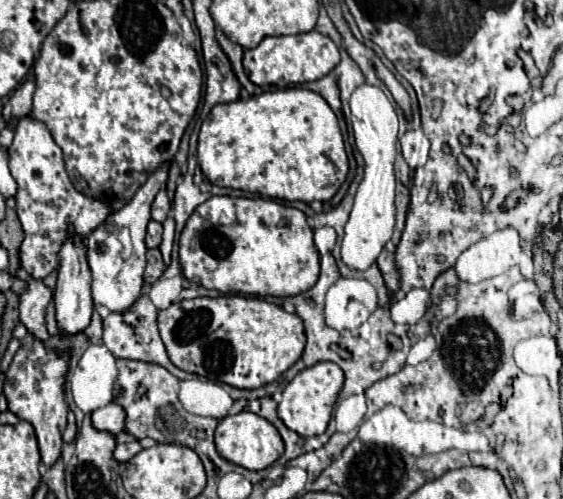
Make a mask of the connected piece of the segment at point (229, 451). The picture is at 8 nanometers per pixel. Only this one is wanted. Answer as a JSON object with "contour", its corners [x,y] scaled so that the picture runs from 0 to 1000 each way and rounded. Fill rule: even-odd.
{"contour":[[[425,826],[417,834],[393,838],[389,854],[382,862],[382,890],[385,890],[385,906],[400,922],[407,922],[421,934],[432,934],[439,942],[467,942],[467,938],[481,934],[506,902],[492,858],[449,826]]]}

